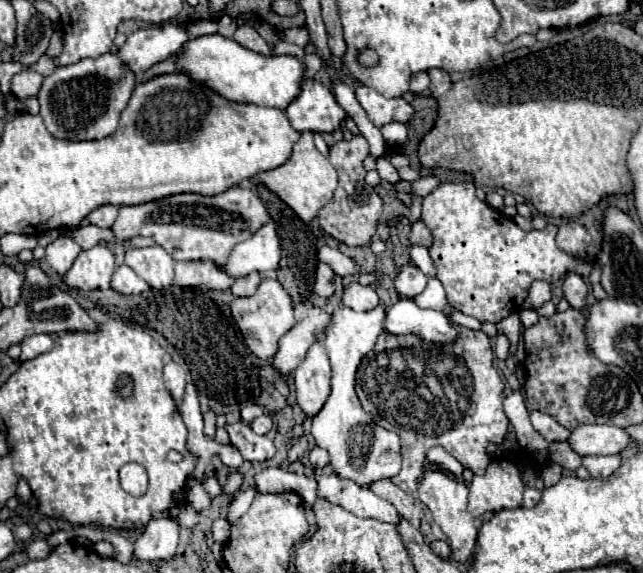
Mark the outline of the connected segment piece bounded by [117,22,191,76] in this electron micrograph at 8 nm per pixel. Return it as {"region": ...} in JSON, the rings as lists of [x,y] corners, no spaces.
{"region":[[[171,22],[149,26],[127,36],[127,42],[119,48],[119,58],[137,76],[149,70],[153,64],[173,56],[191,36],[185,28],[173,26]]]}

